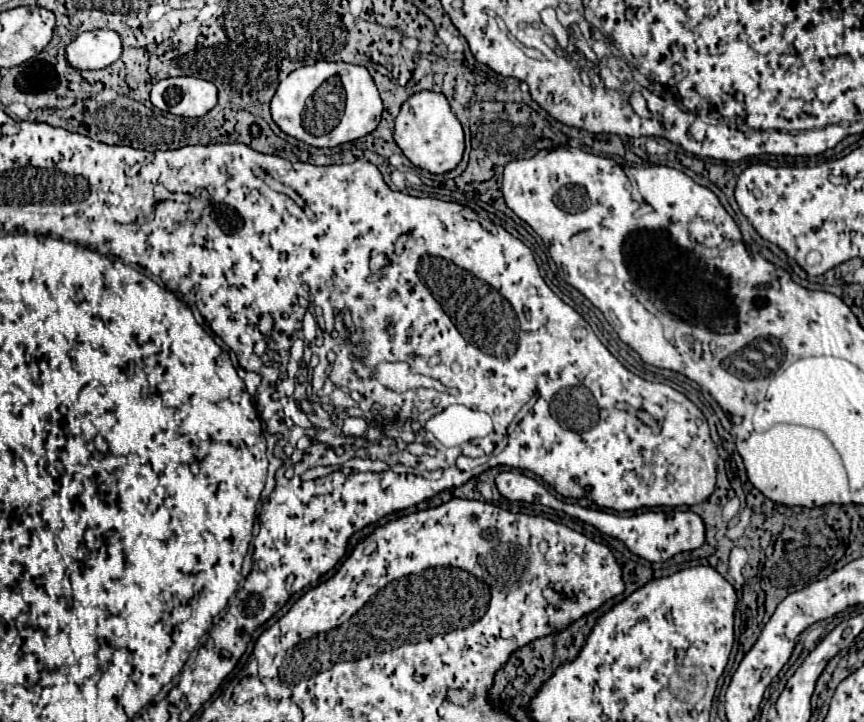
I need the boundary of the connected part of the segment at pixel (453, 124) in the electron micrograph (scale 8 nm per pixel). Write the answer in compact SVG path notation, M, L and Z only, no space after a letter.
M420 91L408 97L396 117L394 139L402 153L420 169L430 173L452 171L464 153L464 131L460 121L450 111L448 99L442 93Z

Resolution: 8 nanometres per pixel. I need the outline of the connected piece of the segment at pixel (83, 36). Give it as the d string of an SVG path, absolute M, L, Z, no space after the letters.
M94 29L80 33L66 49L70 65L76 69L104 69L122 53L122 39L112 29Z

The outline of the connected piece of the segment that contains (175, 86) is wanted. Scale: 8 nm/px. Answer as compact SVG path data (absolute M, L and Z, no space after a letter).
M168 77L150 91L150 101L162 111L180 117L202 117L216 105L218 89L212 81L196 77Z

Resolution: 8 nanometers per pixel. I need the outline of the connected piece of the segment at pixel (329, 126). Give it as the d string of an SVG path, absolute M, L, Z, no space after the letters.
M318 61L292 71L272 99L272 119L286 133L314 147L336 147L372 133L382 115L382 99L368 69L352 63Z

